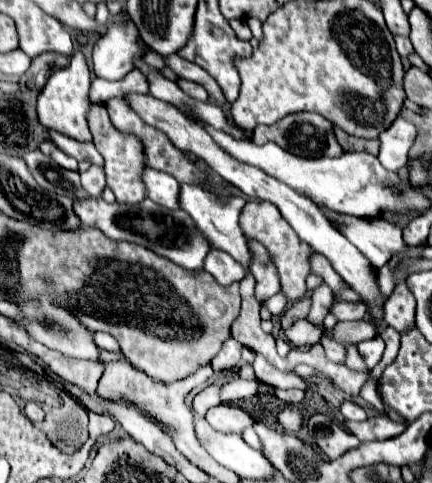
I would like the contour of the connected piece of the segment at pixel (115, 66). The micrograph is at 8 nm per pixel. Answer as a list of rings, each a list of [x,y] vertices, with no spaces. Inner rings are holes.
[[[128,20],[126,26],[110,24],[108,32],[94,46],[94,58],[92,60],[94,60],[94,74],[96,74],[96,78],[122,80],[132,70],[132,56],[142,56],[138,42],[140,42],[140,36],[136,32],[136,26],[130,20]]]

